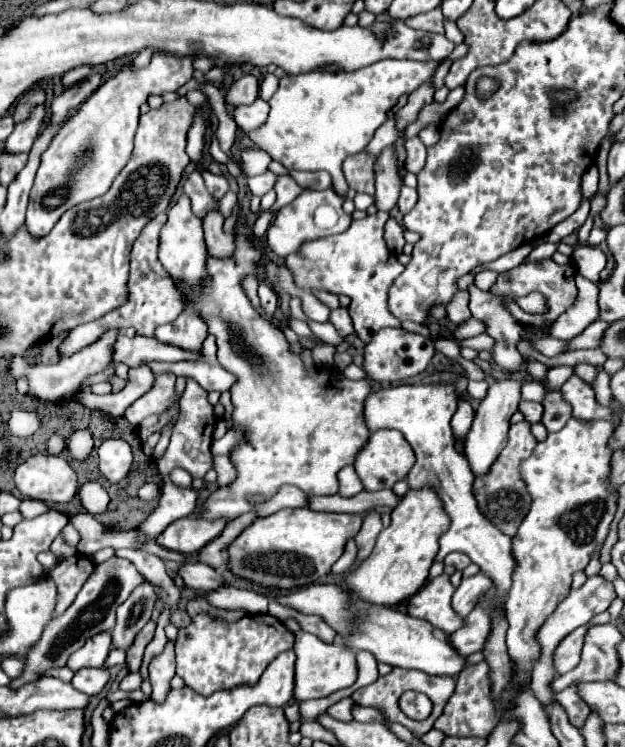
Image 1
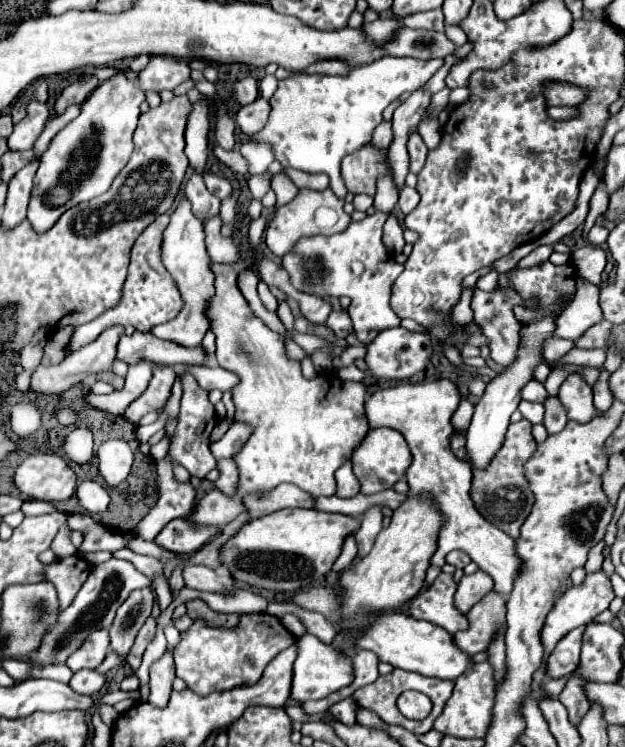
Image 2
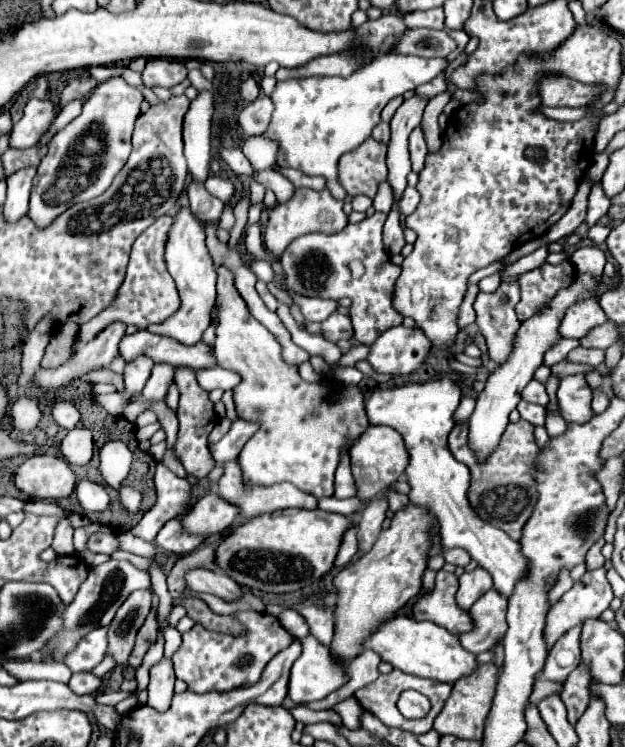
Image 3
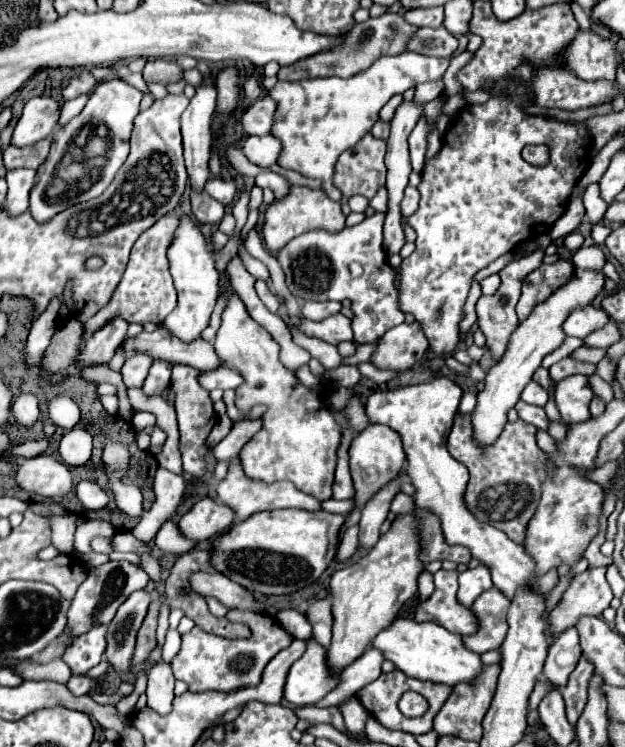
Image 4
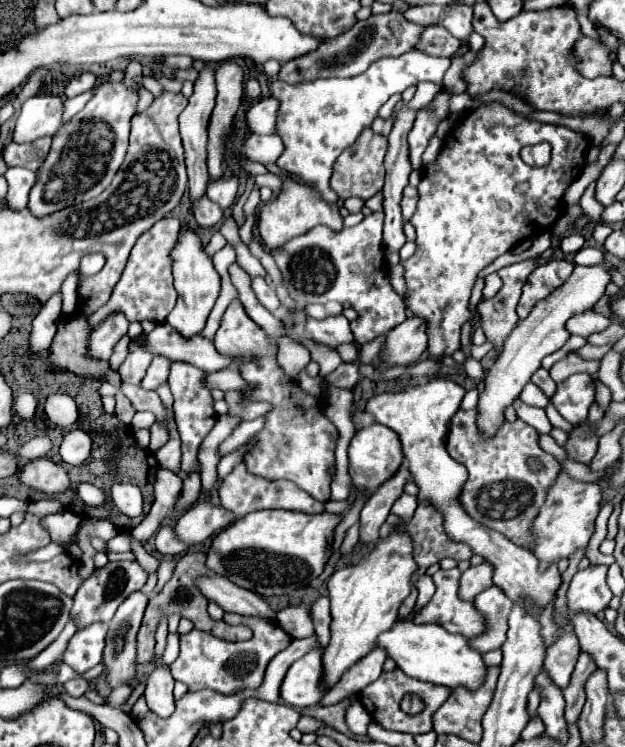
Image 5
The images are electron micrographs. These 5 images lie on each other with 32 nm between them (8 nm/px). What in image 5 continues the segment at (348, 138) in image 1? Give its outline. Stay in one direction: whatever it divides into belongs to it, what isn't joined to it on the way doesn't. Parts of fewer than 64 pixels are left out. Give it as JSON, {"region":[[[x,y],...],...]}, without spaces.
{"region":[[[410,50],[396,58],[380,58],[370,64],[366,72],[354,78],[328,78],[308,84],[290,86],[280,78],[272,84],[272,96],[280,100],[280,120],[276,134],[284,140],[284,152],[276,160],[280,170],[298,176],[326,202],[336,202],[338,196],[328,188],[332,164],[344,148],[348,148],[362,128],[370,126],[378,108],[392,96],[404,92],[408,86],[430,80],[442,84],[450,58],[428,56],[420,50]]]}

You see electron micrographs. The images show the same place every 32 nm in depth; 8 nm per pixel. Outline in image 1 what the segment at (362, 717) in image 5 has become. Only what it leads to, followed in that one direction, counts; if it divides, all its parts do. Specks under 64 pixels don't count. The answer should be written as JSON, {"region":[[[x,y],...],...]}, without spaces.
{"region":[[[344,698],[340,700],[338,704],[330,706],[328,708],[328,714],[336,720],[342,720],[342,722],[352,722],[354,716],[352,716],[352,706],[354,706],[354,700],[352,698]]]}

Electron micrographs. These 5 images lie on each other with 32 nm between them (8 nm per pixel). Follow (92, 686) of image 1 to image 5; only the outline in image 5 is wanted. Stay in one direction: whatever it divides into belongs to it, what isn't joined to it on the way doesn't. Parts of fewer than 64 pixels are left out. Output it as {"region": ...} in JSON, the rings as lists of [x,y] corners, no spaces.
{"region":[[[80,678],[80,680],[70,680],[70,682],[64,684],[64,692],[66,692],[68,696],[72,696],[72,698],[82,696],[86,688],[88,688],[88,682],[82,680],[82,678]]]}

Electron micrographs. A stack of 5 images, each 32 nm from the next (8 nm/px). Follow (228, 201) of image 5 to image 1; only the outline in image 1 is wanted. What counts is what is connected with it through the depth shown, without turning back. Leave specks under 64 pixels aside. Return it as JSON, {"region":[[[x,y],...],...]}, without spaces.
{"region":[[[202,170],[200,174],[202,174],[202,178],[204,178],[204,184],[206,184],[208,192],[210,192],[212,196],[216,196],[218,200],[230,190],[230,184],[228,184],[228,180],[226,180],[224,176],[216,176],[216,174],[208,172],[208,170]]]}

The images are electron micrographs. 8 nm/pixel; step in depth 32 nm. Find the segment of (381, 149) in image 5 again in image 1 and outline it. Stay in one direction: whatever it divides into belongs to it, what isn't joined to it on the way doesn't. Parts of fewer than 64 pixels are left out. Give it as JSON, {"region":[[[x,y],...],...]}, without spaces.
{"region":[[[368,150],[352,154],[344,160],[342,164],[342,172],[344,178],[348,182],[348,188],[354,192],[366,192],[370,196],[374,196],[374,178],[376,178],[376,164],[378,156],[370,154]]]}

